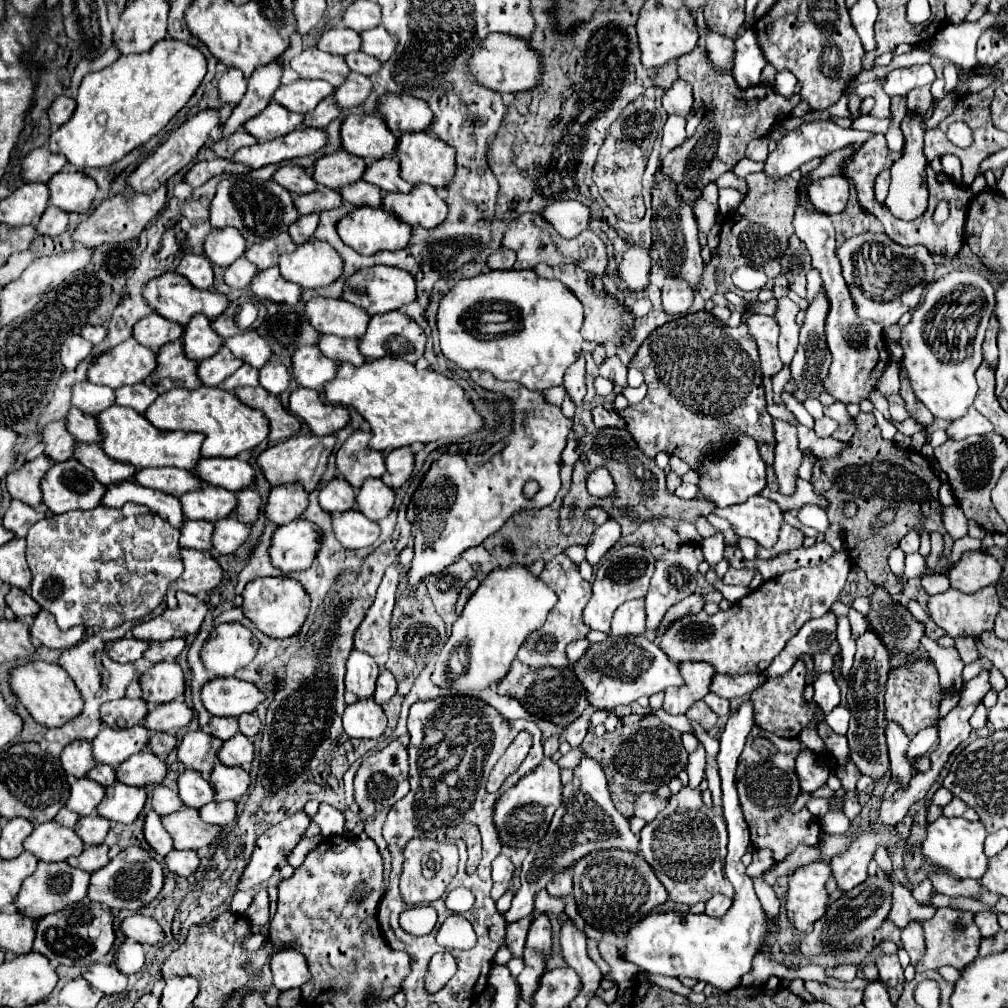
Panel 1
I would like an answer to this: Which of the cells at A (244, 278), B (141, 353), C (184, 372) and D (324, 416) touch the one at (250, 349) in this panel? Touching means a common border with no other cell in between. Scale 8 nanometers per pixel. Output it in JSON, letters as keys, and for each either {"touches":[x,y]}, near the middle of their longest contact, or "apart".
{"A":"apart","B":"apart","C":"apart","D":"apart"}

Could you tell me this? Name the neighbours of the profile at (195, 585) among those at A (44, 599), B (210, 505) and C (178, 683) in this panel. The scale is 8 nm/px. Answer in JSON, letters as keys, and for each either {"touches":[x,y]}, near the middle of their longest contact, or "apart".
{"A":{"touches":[180,574]},"B":"apart","C":"apart"}

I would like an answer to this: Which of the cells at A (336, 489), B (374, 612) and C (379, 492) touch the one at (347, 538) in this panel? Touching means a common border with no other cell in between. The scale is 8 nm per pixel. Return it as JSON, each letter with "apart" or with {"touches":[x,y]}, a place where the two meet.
{"A":{"touches":[343,511]},"B":"apart","C":{"touches":[365,515]}}

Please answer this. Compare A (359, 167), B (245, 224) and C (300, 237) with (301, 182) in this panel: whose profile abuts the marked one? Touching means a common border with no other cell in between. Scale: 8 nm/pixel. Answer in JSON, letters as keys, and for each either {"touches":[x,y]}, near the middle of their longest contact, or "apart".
{"A":{"touches":[314,178]},"B":{"touches":[283,187]},"C":"apart"}

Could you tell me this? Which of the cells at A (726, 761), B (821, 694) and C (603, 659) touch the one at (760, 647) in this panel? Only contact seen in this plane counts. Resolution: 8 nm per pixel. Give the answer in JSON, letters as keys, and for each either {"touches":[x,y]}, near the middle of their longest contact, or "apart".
{"A":"apart","B":"apart","C":{"touches":[666,653]}}

